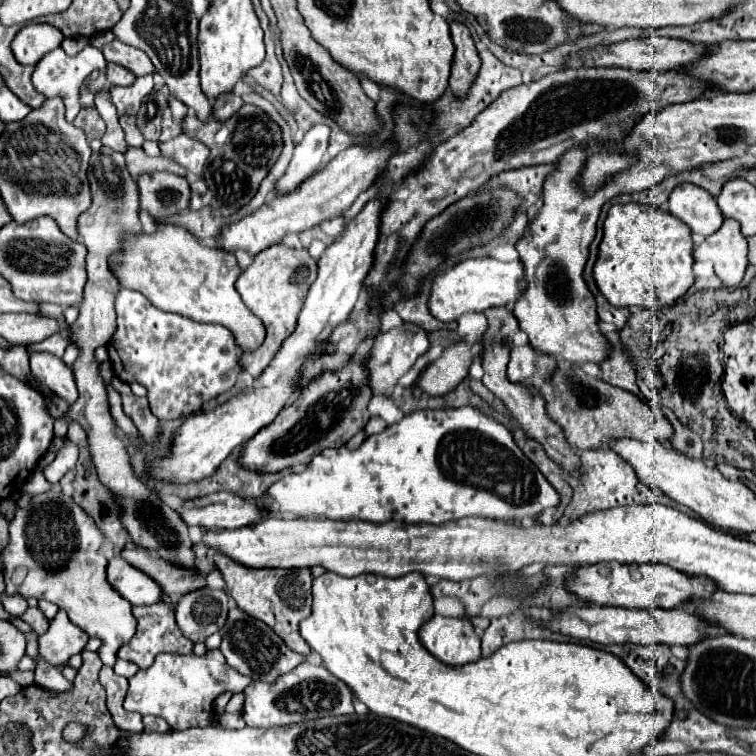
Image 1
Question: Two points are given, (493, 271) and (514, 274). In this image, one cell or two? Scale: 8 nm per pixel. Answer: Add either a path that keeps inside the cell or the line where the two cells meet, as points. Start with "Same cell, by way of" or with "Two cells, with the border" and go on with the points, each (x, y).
Same cell, by way of (513, 273)

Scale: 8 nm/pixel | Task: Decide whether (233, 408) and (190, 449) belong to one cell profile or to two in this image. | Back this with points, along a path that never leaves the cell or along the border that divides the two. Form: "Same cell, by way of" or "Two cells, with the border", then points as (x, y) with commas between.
Same cell, by way of (232, 424), (189, 446)

